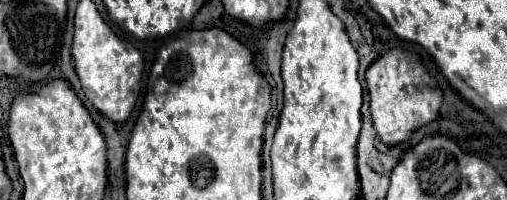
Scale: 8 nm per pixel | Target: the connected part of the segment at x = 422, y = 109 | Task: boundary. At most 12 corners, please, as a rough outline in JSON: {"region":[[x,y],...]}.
{"region":[[415,52],[369,66],[379,140],[407,142],[439,116],[443,92]]}

